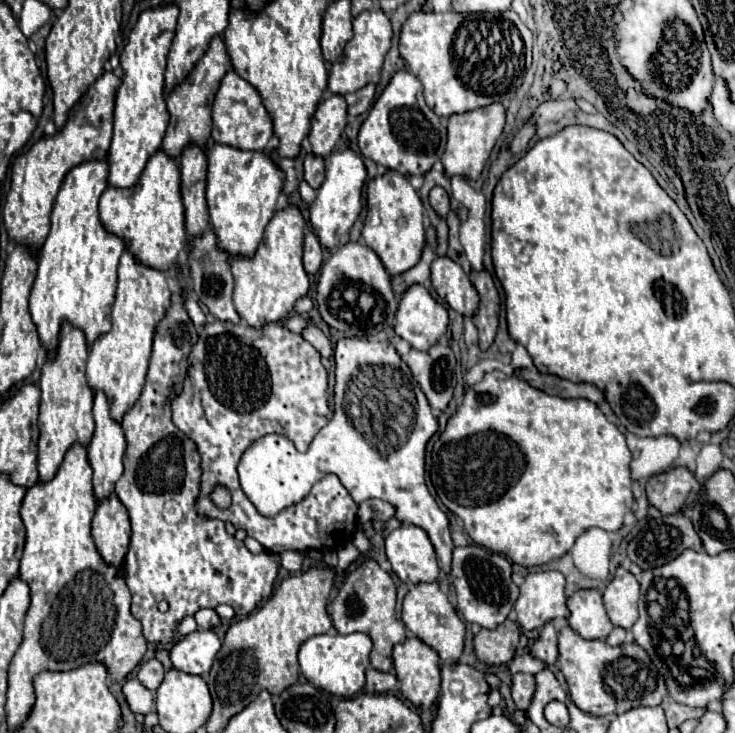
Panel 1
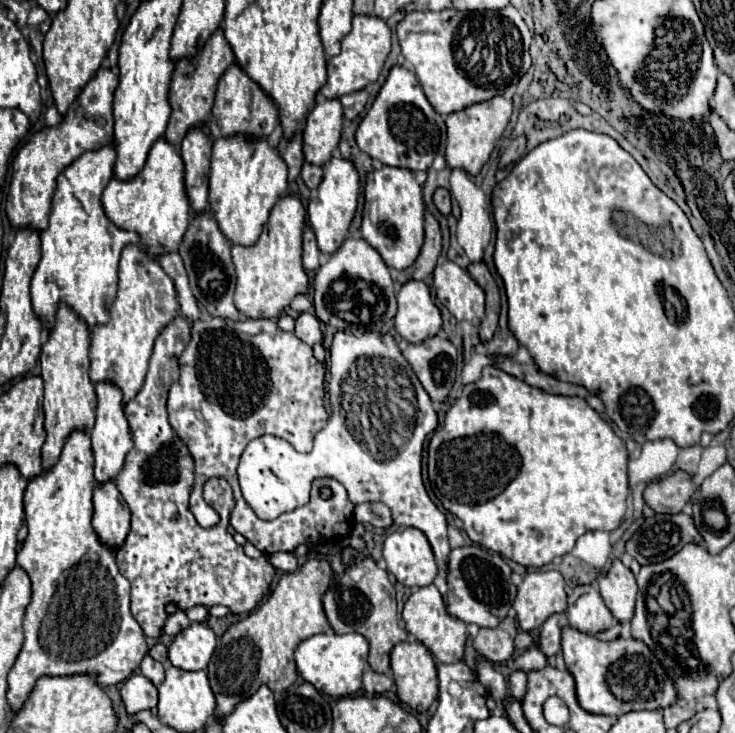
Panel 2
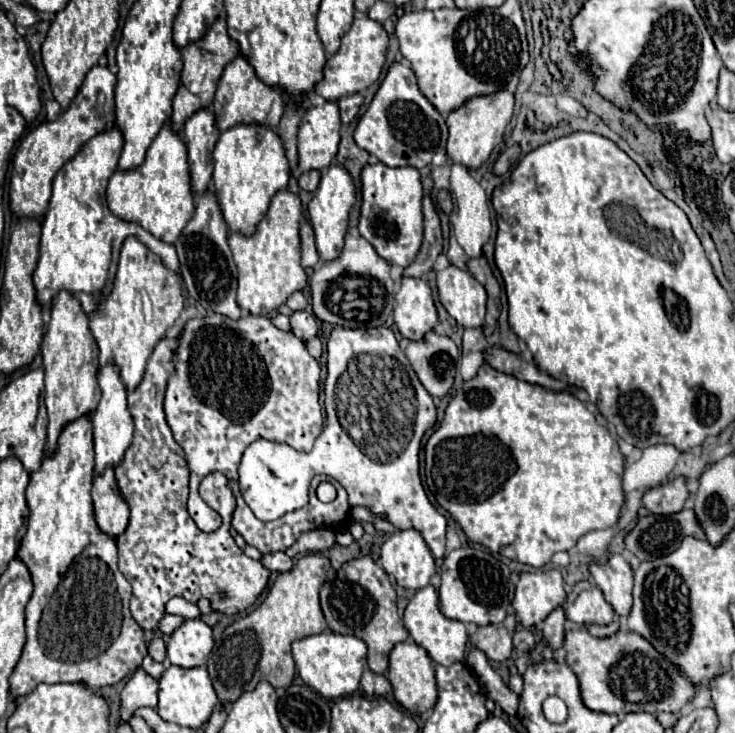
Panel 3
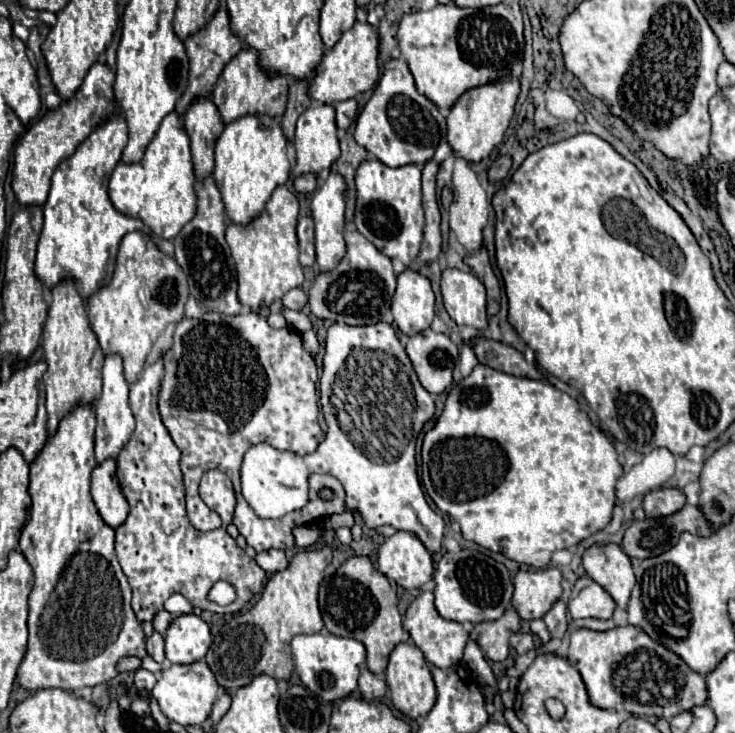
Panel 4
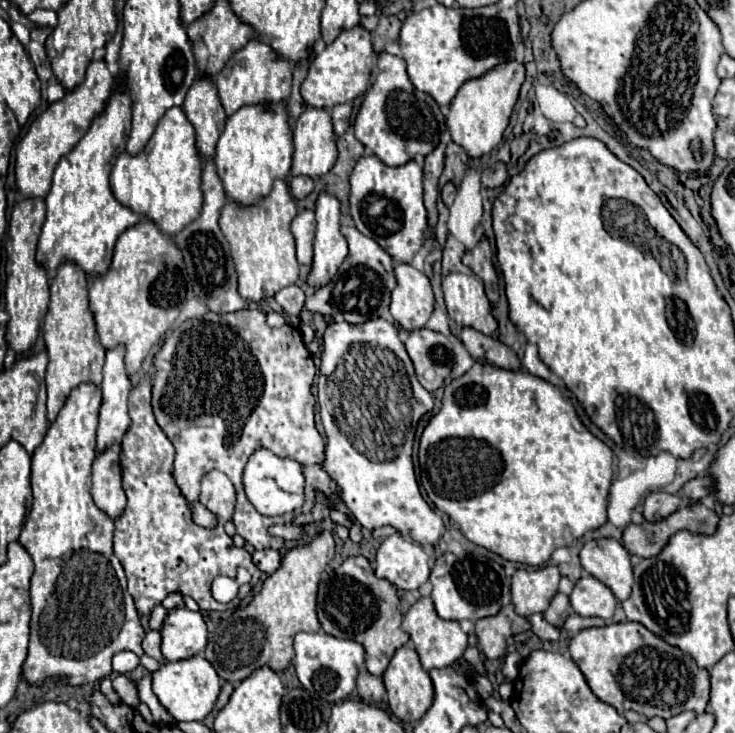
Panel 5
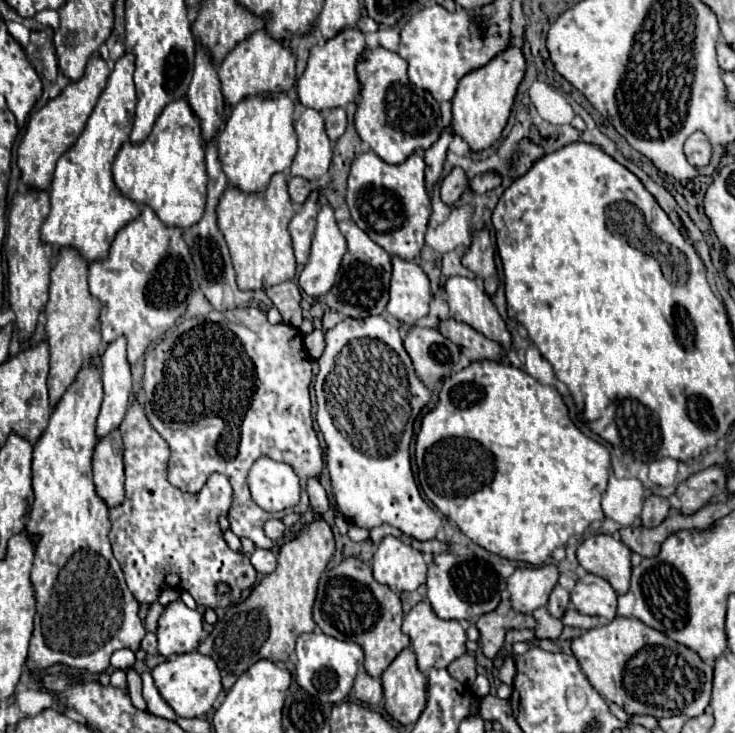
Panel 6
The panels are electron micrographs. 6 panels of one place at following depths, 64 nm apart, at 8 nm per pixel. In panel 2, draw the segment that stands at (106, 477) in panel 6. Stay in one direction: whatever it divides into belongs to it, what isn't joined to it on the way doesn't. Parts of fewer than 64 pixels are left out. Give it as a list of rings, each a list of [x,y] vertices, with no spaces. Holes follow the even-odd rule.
[[[114,480],[94,486],[94,518],[92,526],[104,544],[118,548],[130,528],[130,510],[124,504]]]

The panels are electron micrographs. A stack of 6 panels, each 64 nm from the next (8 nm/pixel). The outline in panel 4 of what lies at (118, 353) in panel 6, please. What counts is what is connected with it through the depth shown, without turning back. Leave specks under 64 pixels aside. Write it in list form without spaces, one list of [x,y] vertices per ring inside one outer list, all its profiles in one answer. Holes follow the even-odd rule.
[[[108,354],[104,368],[102,368],[102,396],[96,402],[96,460],[102,462],[106,458],[116,458],[120,448],[128,442],[128,436],[134,428],[134,416],[128,406],[128,382],[124,380],[122,372],[122,358],[118,354]]]

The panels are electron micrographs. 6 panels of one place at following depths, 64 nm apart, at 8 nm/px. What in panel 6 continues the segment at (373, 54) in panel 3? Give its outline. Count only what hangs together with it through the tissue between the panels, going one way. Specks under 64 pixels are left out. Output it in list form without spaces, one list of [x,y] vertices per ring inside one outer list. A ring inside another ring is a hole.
[[[346,28],[338,36],[326,40],[322,46],[312,46],[306,70],[296,84],[300,104],[304,108],[324,112],[352,102],[360,90],[360,84],[356,80],[356,60],[360,58],[364,48],[366,48],[364,34],[358,28]]]

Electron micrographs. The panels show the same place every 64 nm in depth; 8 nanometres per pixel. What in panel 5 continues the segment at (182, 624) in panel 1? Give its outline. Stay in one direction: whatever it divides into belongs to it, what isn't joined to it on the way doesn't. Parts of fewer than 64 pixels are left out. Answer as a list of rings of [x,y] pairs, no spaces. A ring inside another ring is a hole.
[[[158,604],[154,610],[152,610],[152,614],[150,614],[150,630],[160,630],[162,628],[162,622],[164,622],[164,618],[166,618],[166,608],[162,606],[162,604]]]

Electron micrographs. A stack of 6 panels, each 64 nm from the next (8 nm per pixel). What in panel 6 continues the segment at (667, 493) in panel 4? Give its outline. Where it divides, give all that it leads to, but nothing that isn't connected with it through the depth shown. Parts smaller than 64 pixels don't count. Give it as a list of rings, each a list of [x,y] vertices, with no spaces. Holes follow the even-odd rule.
[[[648,496],[644,502],[644,510],[640,514],[642,526],[644,528],[654,528],[656,524],[660,524],[666,516],[670,514],[670,504],[666,498],[660,496]]]

